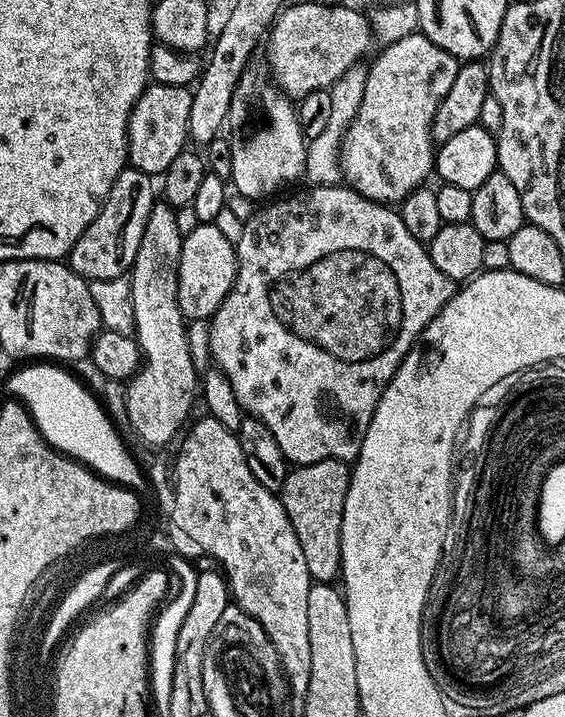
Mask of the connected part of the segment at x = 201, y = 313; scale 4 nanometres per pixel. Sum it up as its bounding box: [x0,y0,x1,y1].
[178,223,236,321]

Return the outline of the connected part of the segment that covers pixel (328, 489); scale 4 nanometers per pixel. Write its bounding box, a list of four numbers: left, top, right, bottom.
[280,460,351,582]

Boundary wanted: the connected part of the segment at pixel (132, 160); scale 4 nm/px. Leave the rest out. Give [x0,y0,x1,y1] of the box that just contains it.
[128,83,192,178]

